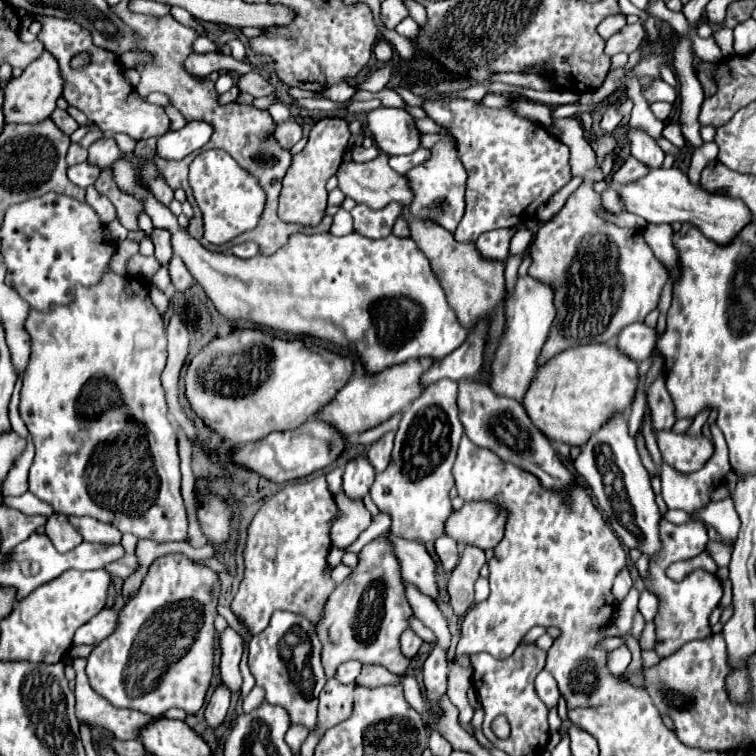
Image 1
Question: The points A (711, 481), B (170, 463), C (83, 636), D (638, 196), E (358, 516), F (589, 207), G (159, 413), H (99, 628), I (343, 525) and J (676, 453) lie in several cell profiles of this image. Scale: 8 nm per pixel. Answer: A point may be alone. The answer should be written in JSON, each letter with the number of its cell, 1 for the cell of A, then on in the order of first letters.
{"A":1,"B":2,"C":3,"D":4,"E":5,"F":6,"G":2,"H":3,"I":5,"J":7}

